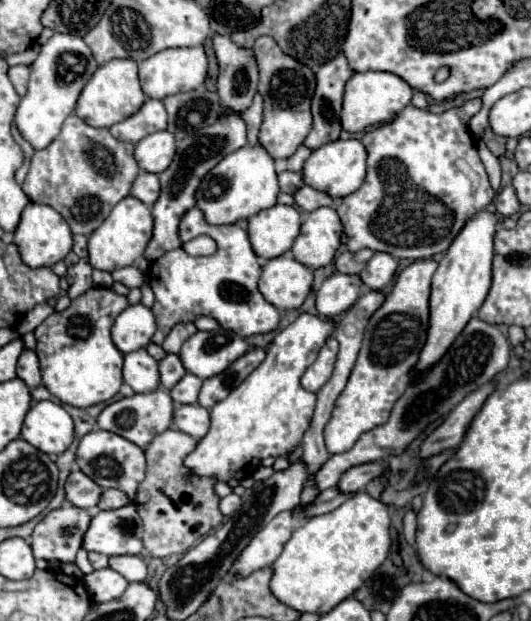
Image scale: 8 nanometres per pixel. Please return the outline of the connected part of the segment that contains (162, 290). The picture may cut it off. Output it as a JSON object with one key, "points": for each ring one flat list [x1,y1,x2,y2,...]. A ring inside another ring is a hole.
{"points":[[190,208,184,214,184,220,180,220,180,232,182,242,206,234,216,240,218,250,212,256,188,256,182,248,178,248,152,262,148,270,148,278,152,278,150,288,156,298,152,306,152,314,156,316,156,334,152,336,152,342,162,344,176,324,196,322,200,316,210,316,224,330,236,332,244,338,274,330,278,326,280,314,258,292,260,264,250,246,246,230,236,224,212,226,204,220,198,208]]}

